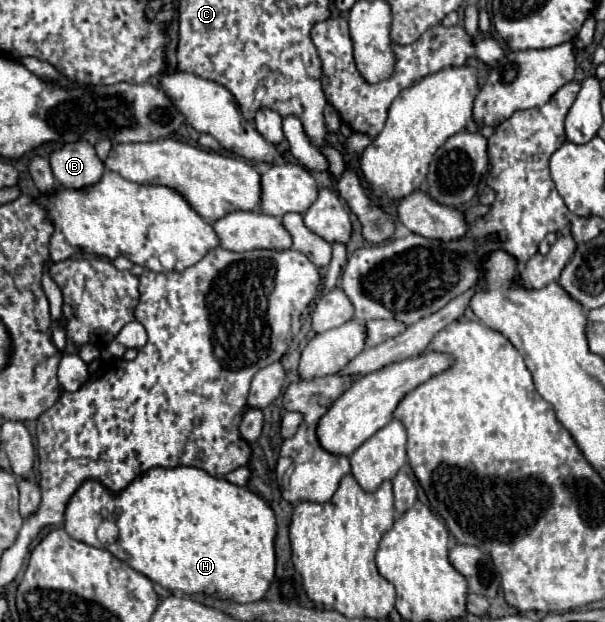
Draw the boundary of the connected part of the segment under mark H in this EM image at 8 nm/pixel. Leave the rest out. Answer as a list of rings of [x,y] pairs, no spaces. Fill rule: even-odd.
[[[150,468],[120,494],[112,494],[102,484],[88,480],[70,498],[64,530],[78,542],[110,550],[118,560],[126,562],[162,588],[194,598],[216,596],[236,604],[258,602],[264,598],[274,578],[276,518],[272,508],[248,488],[236,486],[224,478],[214,478],[200,468]],[[102,520],[110,520],[118,526],[120,538],[116,544],[102,544],[96,538],[96,528]]]

